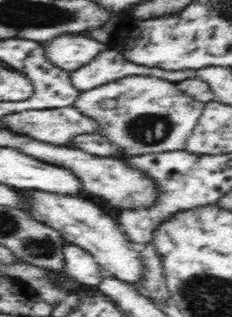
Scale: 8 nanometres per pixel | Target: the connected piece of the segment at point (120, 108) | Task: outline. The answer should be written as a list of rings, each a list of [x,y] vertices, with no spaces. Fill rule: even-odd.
[[[123,77],[107,85],[82,91],[74,106],[83,115],[99,121],[98,133],[105,135],[123,157],[185,149],[185,141],[201,117],[203,103],[183,95],[175,83],[155,77]]]

